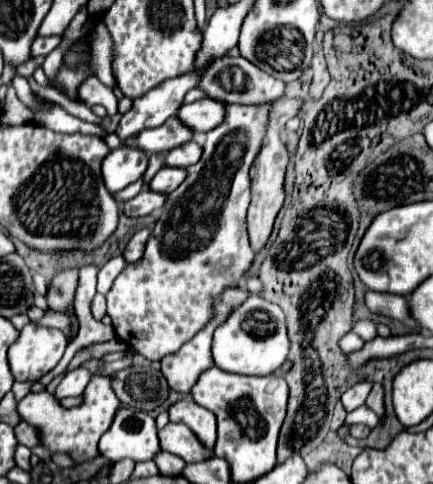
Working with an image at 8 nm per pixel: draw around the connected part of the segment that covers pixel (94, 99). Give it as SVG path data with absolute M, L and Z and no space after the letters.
M88 76L78 88L76 88L76 100L86 104L86 106L94 106L94 104L102 104L110 116L118 114L118 98L114 96L114 92L110 88L106 88L96 76Z

